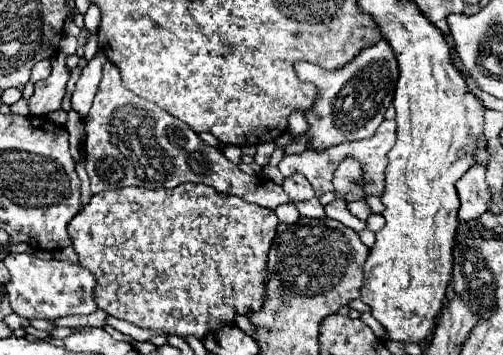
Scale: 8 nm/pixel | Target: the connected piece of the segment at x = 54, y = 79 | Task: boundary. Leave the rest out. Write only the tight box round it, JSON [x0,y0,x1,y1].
[29,52,69,116]

